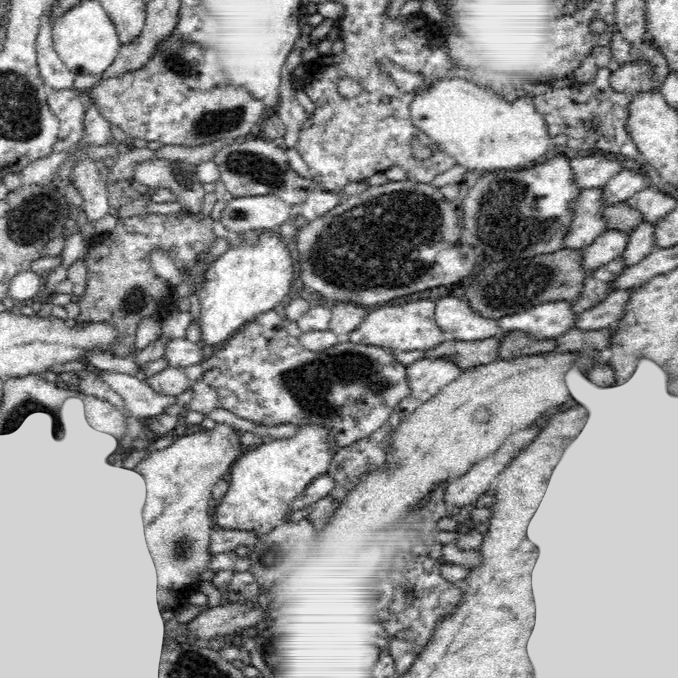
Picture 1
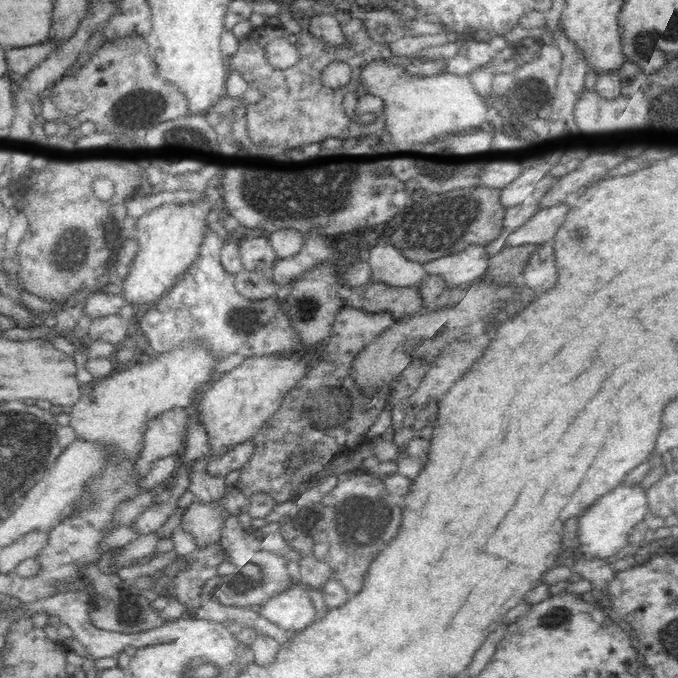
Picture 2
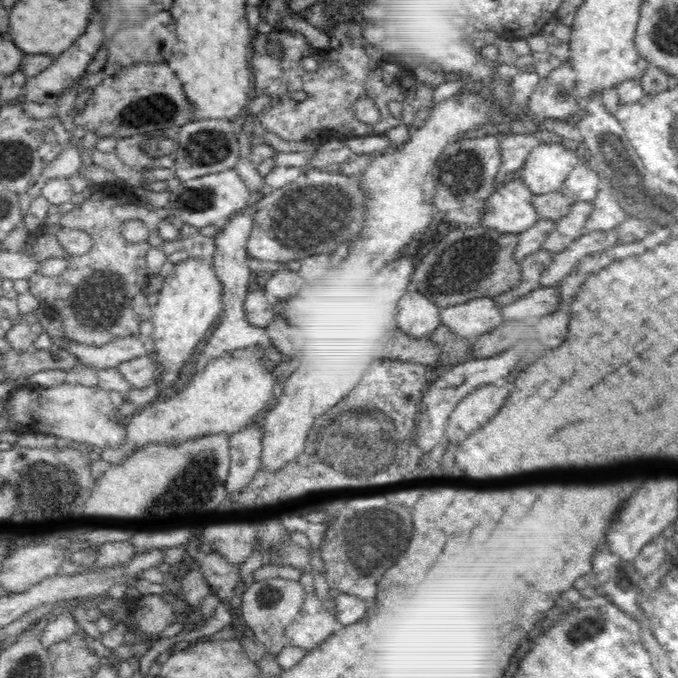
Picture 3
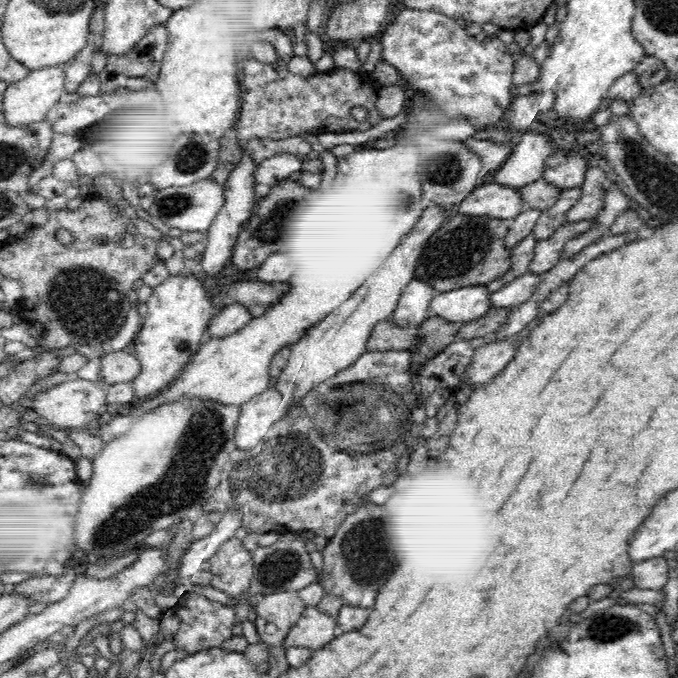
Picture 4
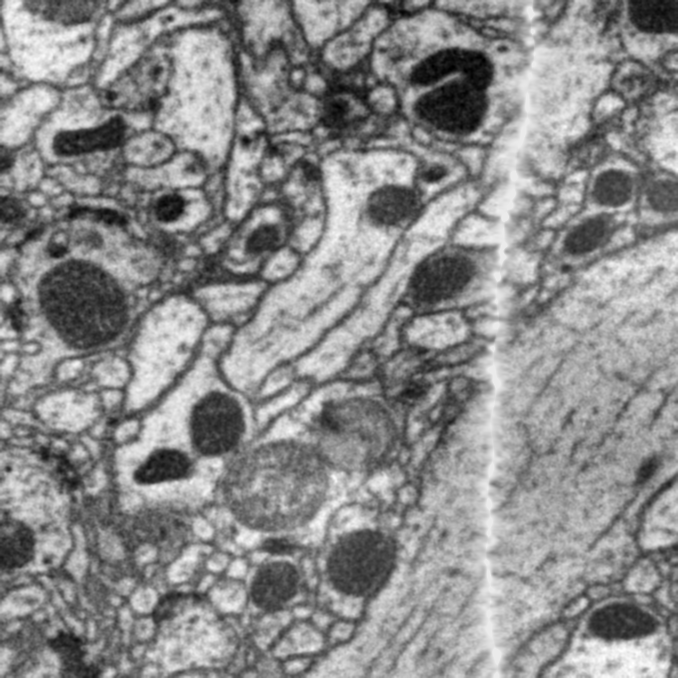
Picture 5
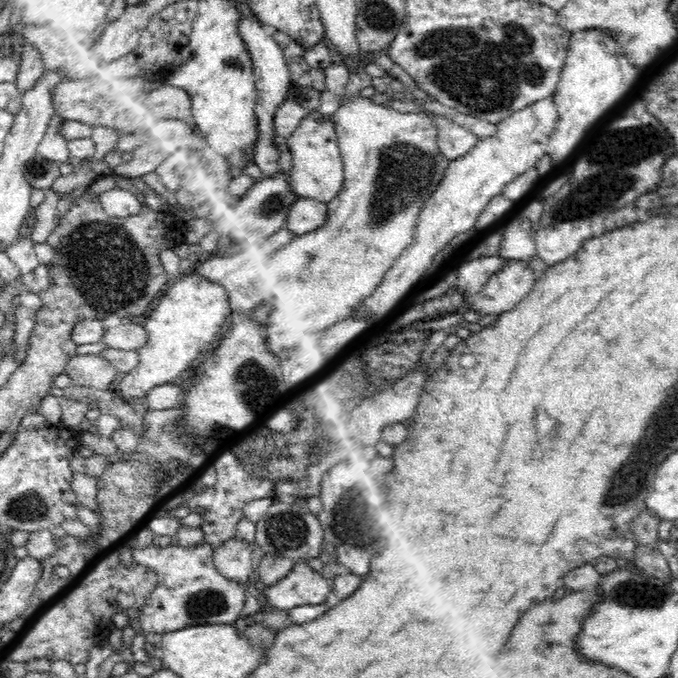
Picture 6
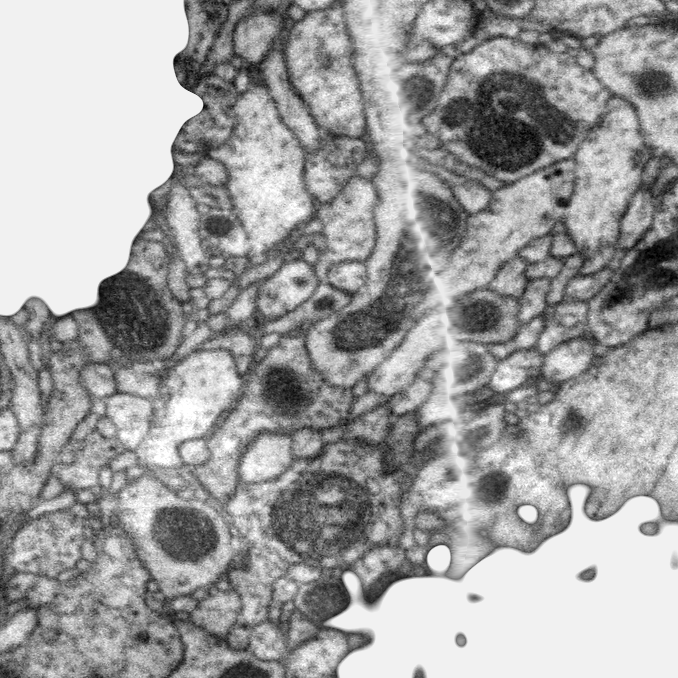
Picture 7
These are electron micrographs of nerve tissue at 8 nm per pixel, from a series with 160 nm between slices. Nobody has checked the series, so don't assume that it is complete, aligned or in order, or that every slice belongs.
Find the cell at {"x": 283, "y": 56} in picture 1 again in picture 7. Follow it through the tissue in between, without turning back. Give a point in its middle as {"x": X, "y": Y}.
{"x": 266, "y": 166}

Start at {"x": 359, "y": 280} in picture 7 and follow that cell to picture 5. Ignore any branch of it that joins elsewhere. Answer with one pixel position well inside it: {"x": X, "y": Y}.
{"x": 279, "y": 266}

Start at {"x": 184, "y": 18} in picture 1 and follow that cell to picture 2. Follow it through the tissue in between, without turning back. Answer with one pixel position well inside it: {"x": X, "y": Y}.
{"x": 134, "y": 17}

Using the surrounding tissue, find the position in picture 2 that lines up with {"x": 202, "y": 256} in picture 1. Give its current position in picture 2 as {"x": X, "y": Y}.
{"x": 142, "y": 190}

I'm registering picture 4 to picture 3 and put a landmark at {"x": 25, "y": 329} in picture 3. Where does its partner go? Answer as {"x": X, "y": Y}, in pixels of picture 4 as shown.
{"x": 18, "y": 325}

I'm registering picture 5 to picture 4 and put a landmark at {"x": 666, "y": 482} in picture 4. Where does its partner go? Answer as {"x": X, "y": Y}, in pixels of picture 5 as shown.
{"x": 660, "y": 481}

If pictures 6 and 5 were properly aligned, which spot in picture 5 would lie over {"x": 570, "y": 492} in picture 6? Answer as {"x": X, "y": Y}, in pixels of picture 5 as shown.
{"x": 565, "y": 522}

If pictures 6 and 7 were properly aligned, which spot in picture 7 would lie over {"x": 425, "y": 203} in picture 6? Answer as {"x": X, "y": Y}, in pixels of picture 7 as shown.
{"x": 453, "y": 255}

